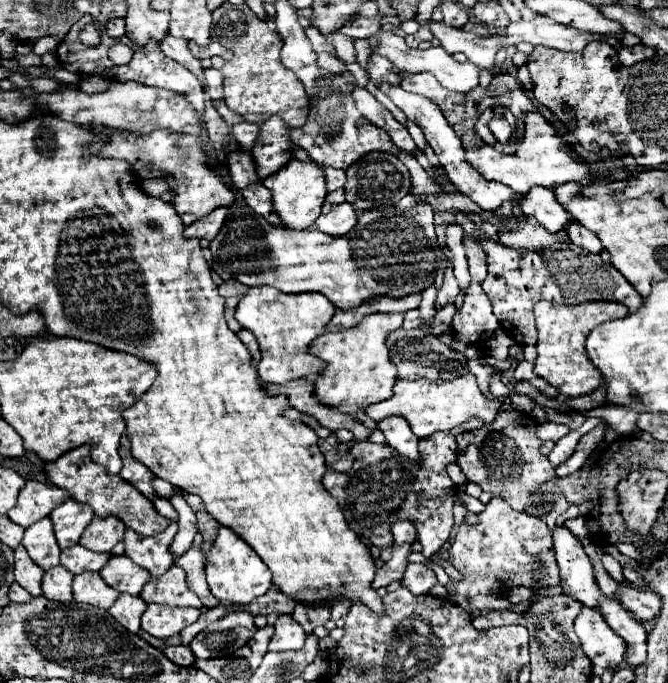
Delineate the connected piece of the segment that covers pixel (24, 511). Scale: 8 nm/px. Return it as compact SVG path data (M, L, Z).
M28 481L22 493L18 495L18 503L14 509L8 511L8 517L22 525L30 527L36 521L48 517L54 507L62 505L68 499L68 491L56 487L56 485L44 485L40 481Z

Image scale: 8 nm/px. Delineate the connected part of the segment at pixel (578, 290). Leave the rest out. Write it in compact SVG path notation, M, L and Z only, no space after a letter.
M458 213L456 223L464 227L466 235L476 233L480 237L482 247L488 253L488 277L482 281L482 289L490 297L494 315L504 327L504 331L522 347L537 343L538 331L532 309L542 299L556 301L556 303L570 303L570 305L604 299L604 301L626 305L630 313L634 313L644 303L644 299L626 281L626 277L622 277L620 271L616 271L600 255L594 255L582 247L576 247L570 243L566 249L518 251L518 249L510 249L490 241L484 235L484 231L468 219L466 213Z

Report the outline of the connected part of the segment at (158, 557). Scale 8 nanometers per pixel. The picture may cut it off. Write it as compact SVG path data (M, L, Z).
M170 523L164 533L156 533L150 537L138 535L133 529L127 528L124 534L126 557L130 557L138 567L146 569L152 577L164 575L172 565L174 557L168 551L174 535L178 531L178 523Z

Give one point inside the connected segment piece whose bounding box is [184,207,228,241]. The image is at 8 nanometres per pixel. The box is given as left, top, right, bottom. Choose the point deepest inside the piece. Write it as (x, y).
(206, 228)

